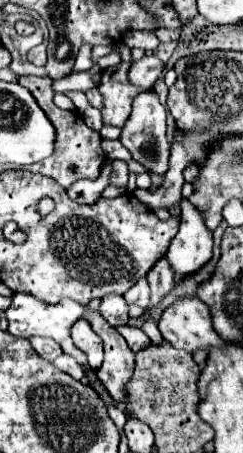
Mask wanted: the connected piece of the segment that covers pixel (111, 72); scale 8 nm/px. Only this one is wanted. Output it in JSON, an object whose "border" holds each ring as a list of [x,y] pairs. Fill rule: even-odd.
{"border":[[[118,63],[114,67],[108,67],[102,71],[102,79],[98,85],[98,91],[102,95],[102,123],[112,125],[112,127],[124,127],[130,107],[136,95],[142,91],[152,91],[152,89],[136,89],[128,81],[128,69],[130,63]]]}

